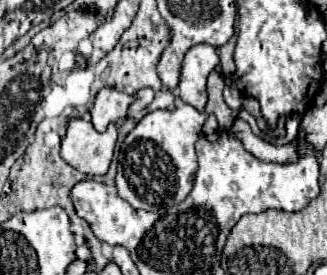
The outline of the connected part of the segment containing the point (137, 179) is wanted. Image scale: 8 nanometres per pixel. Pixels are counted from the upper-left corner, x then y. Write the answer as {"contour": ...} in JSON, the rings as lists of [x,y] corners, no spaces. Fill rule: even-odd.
{"contour":[[[181,104],[173,110],[153,110],[145,114],[121,144],[115,178],[119,196],[133,208],[143,208],[149,212],[171,208],[183,202],[193,188],[197,172],[195,142],[207,116],[207,112],[199,112],[189,104]]]}

